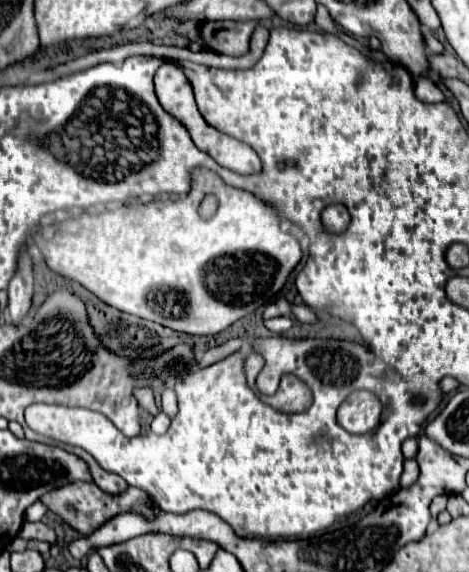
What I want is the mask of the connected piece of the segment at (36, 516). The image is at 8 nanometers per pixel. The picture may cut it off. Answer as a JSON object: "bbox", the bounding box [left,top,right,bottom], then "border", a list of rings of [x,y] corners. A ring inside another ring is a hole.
{"bbox":[25,501,47,521],"border":[[[35,501],[35,503],[25,511],[25,521],[41,521],[41,519],[45,517],[45,513],[47,513],[45,503]]]}

